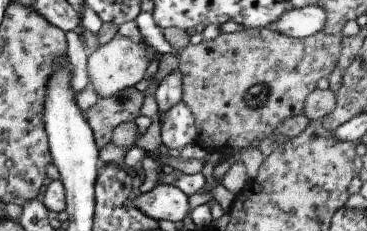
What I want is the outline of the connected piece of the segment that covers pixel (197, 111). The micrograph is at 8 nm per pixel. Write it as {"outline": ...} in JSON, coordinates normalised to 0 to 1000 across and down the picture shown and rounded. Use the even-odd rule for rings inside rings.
{"outline":[[[722,117],[708,130],[698,121],[668,121],[643,143],[602,143],[580,173],[548,177],[529,195],[510,195],[499,221],[488,225],[488,303],[496,312],[496,351],[501,364],[496,390],[496,433],[523,476],[531,515],[531,545],[537,550],[534,615],[545,628],[561,632],[564,641],[575,641],[580,654],[594,654],[597,641],[619,641],[619,628],[638,641],[651,641],[651,649],[657,649],[659,641],[681,632],[684,615],[700,593],[717,606],[728,584],[736,584],[744,571],[744,558],[760,532],[768,532],[777,515],[826,494],[831,429],[858,385],[864,385],[864,351],[880,333],[891,338],[916,290],[932,208],[929,173],[932,156],[894,152],[880,134],[869,134],[853,156],[828,169],[807,169],[777,156],[766,143],[752,143],[730,117]]]}

